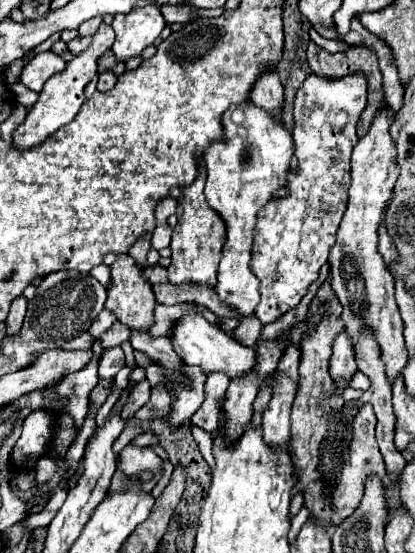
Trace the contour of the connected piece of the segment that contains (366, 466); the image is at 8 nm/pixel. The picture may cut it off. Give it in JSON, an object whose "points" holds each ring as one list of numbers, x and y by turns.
{"points":[[362,406,360,412,354,418,354,438,350,442,350,458,348,464,344,464,342,474,336,482,336,488,332,490,332,506,334,506,334,516,332,516,332,524,340,524,346,516,352,514,352,510,358,506,360,498,362,498,362,490,364,490,364,480,368,474,378,474,384,482,384,488,390,486,392,478,386,474,384,470,384,462,382,462,382,454,378,450,376,438,374,438,374,428,376,428,376,416,372,414,372,406]]}

